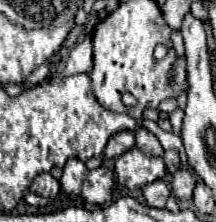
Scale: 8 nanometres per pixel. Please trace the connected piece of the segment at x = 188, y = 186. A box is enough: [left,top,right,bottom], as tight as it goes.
[171,166,197,200]

